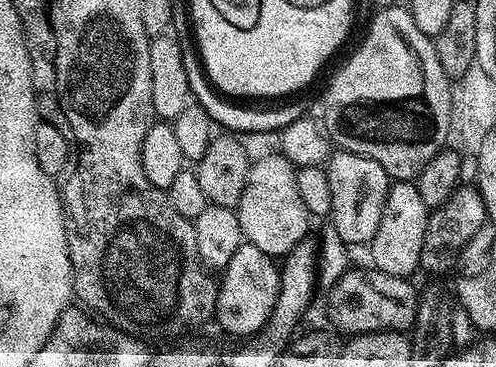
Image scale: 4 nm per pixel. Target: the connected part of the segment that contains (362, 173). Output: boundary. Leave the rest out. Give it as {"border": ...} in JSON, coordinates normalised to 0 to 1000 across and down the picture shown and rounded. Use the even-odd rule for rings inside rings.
{"border":[[[704,409],[663,417],[657,444],[665,490],[665,621],[702,676],[748,662],[770,594],[770,567],[782,531],[786,488],[762,436],[746,436]]]}

